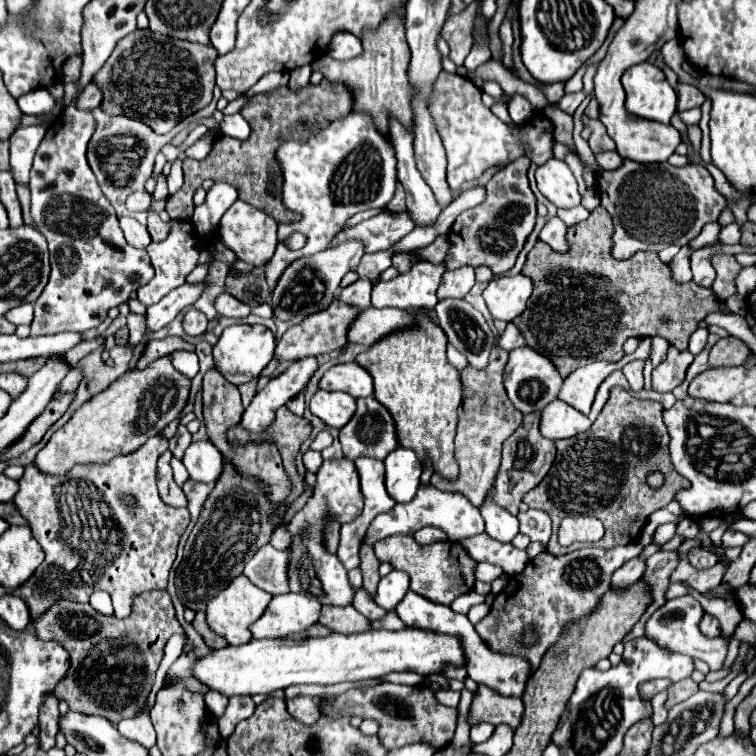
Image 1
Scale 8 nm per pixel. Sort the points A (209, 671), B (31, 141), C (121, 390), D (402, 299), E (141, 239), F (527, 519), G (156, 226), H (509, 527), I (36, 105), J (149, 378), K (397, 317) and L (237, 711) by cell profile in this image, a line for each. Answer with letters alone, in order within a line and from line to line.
A
B
C J
D
E
F
G
H
I
K
L

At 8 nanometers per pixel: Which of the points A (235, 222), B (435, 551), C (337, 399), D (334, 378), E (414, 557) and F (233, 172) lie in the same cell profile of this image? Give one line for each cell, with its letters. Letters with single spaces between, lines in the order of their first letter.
A
B E
C
D
F

